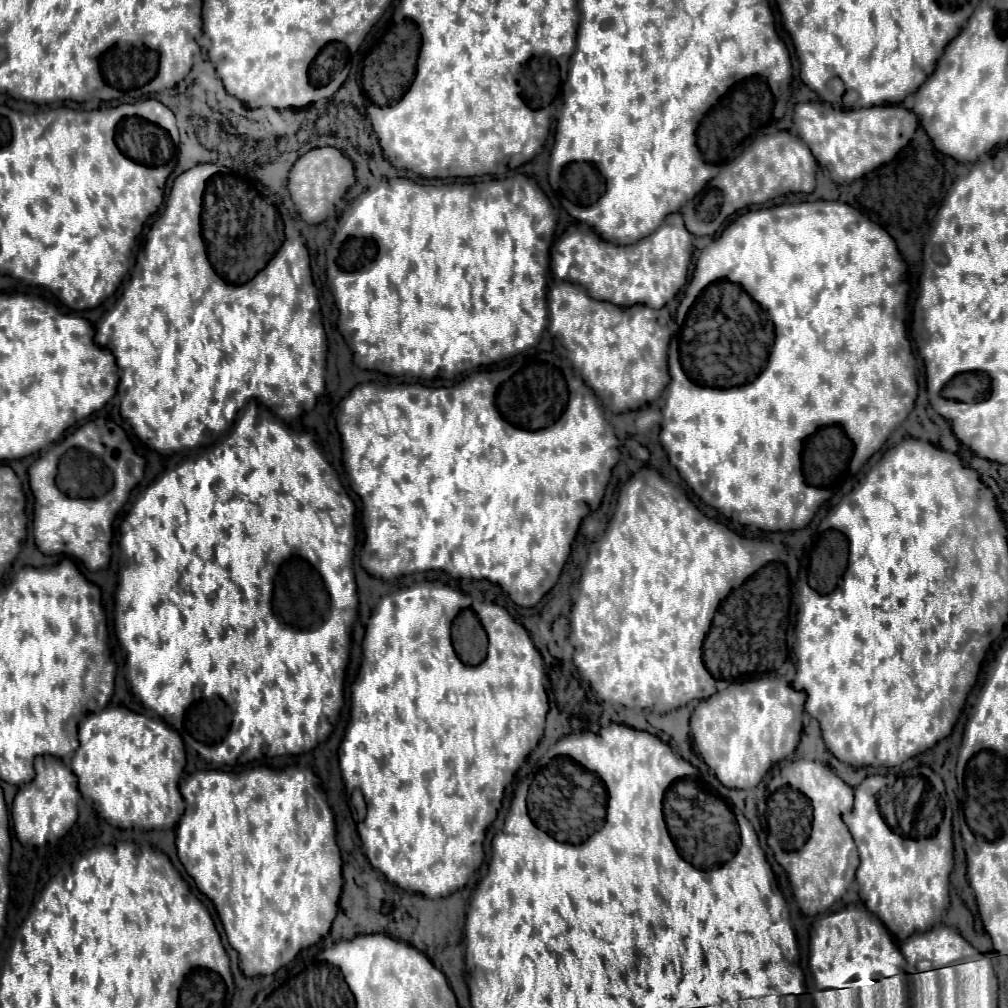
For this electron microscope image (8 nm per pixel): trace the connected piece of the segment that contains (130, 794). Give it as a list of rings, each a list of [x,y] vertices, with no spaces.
[[[109,705],[103,709],[103,711],[97,711],[97,713],[89,713],[81,725],[79,725],[79,749],[75,751],[73,759],[71,759],[71,771],[75,773],[75,777],[79,777],[79,793],[83,797],[89,797],[93,801],[93,807],[95,811],[107,819],[113,827],[119,827],[119,829],[133,829],[133,827],[139,827],[143,831],[151,831],[151,829],[163,829],[163,827],[175,827],[179,817],[183,815],[185,811],[185,801],[179,793],[179,775],[185,767],[185,749],[183,749],[183,741],[181,737],[177,735],[177,731],[173,731],[165,721],[161,719],[155,719],[155,717],[147,717],[147,715],[139,715],[139,713],[133,713],[129,709],[123,709],[123,706]]]

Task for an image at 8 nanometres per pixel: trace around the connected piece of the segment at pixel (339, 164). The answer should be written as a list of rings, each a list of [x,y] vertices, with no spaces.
[[[323,147],[323,149],[311,149],[295,161],[289,173],[287,189],[301,219],[305,223],[321,223],[335,209],[335,201],[341,199],[353,183],[355,183],[355,173],[351,161],[341,151],[333,147]]]

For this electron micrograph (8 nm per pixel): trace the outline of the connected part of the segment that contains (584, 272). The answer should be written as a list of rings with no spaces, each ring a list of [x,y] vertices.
[[[679,213],[669,215],[663,225],[649,237],[625,247],[605,243],[587,225],[572,223],[551,247],[551,267],[557,279],[585,285],[591,297],[599,297],[601,301],[611,301],[619,307],[641,303],[653,309],[661,309],[687,281],[691,239],[693,237],[685,229],[683,217]]]

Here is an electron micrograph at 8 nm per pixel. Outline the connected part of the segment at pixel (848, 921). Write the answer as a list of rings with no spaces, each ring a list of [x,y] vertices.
[[[857,904],[819,919],[809,949],[809,969],[815,977],[817,989],[847,987],[863,993],[869,991],[875,981],[903,973],[905,959],[887,927],[864,906]]]

